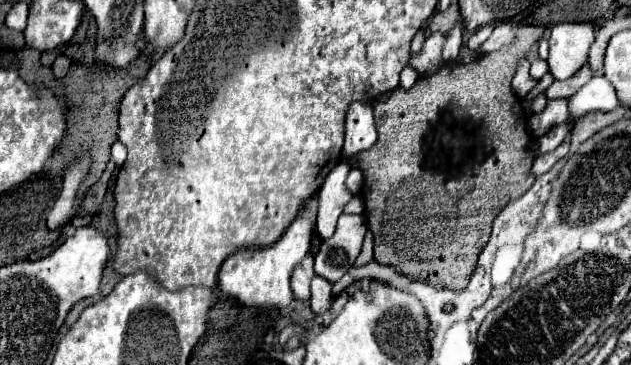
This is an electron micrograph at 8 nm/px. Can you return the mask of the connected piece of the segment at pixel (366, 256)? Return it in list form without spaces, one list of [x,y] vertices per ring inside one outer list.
[[[366,233],[366,237],[364,237],[364,247],[362,247],[362,253],[360,253],[360,257],[356,259],[356,267],[362,267],[362,265],[366,265],[366,263],[370,263],[372,261],[372,233]]]

